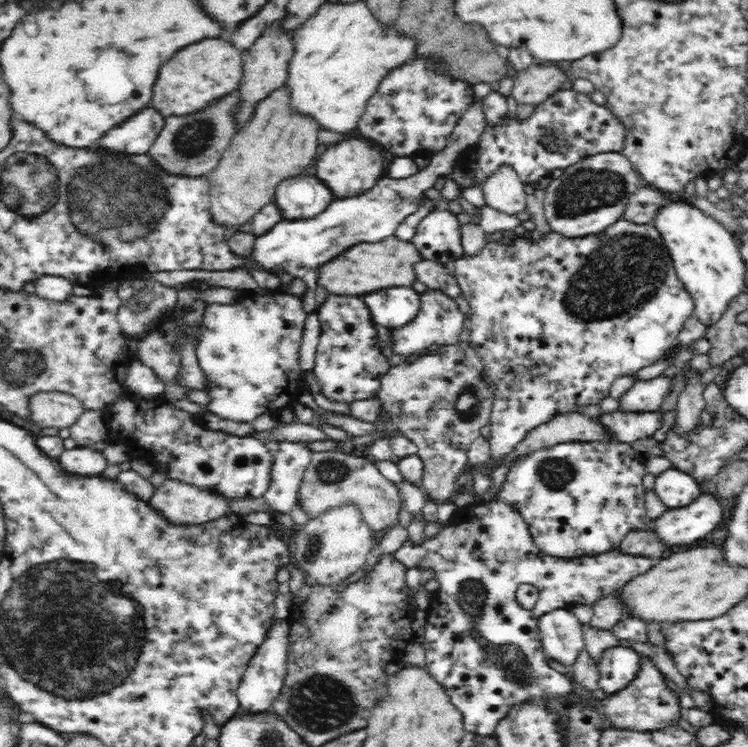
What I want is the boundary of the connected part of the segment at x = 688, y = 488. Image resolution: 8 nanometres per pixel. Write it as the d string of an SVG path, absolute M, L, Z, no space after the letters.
M672 467L656 476L653 488L668 509L688 506L702 494L692 475Z

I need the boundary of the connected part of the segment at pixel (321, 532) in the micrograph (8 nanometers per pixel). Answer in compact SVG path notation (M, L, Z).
M342 506L328 510L297 528L292 561L316 585L341 585L366 562L366 556L374 548L372 534L374 531L366 526L356 508Z

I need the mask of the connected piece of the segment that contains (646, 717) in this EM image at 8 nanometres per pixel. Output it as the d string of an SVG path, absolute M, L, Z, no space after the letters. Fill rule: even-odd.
M642 657L638 676L622 690L607 694L603 701L604 713L613 728L626 730L652 731L662 727L674 726L674 720L680 716L681 709L678 695L670 689L664 680L666 676L660 672L656 663L649 657Z

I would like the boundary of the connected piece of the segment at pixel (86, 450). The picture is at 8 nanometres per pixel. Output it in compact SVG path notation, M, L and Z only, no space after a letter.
M91 447L64 449L56 461L62 472L74 476L99 476L108 466L102 451Z

